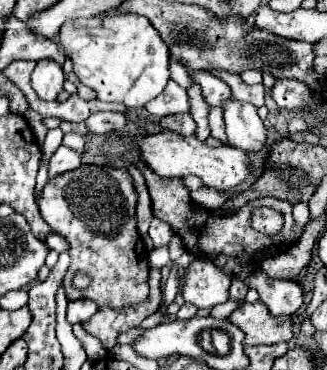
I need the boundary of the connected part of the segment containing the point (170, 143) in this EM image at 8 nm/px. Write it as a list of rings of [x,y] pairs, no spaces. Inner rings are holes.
[[[158,133],[158,135],[146,135],[146,137],[136,137],[136,139],[110,139],[106,151],[112,157],[118,157],[130,149],[136,149],[144,161],[148,163],[148,167],[162,175],[162,177],[184,177],[188,175],[195,175],[199,177],[203,184],[212,187],[218,191],[226,191],[226,189],[234,189],[242,183],[246,183],[246,179],[252,173],[252,161],[250,157],[240,151],[234,149],[230,145],[220,145],[216,149],[208,147],[206,143],[198,141],[196,135],[190,137],[182,137],[178,133]]]

